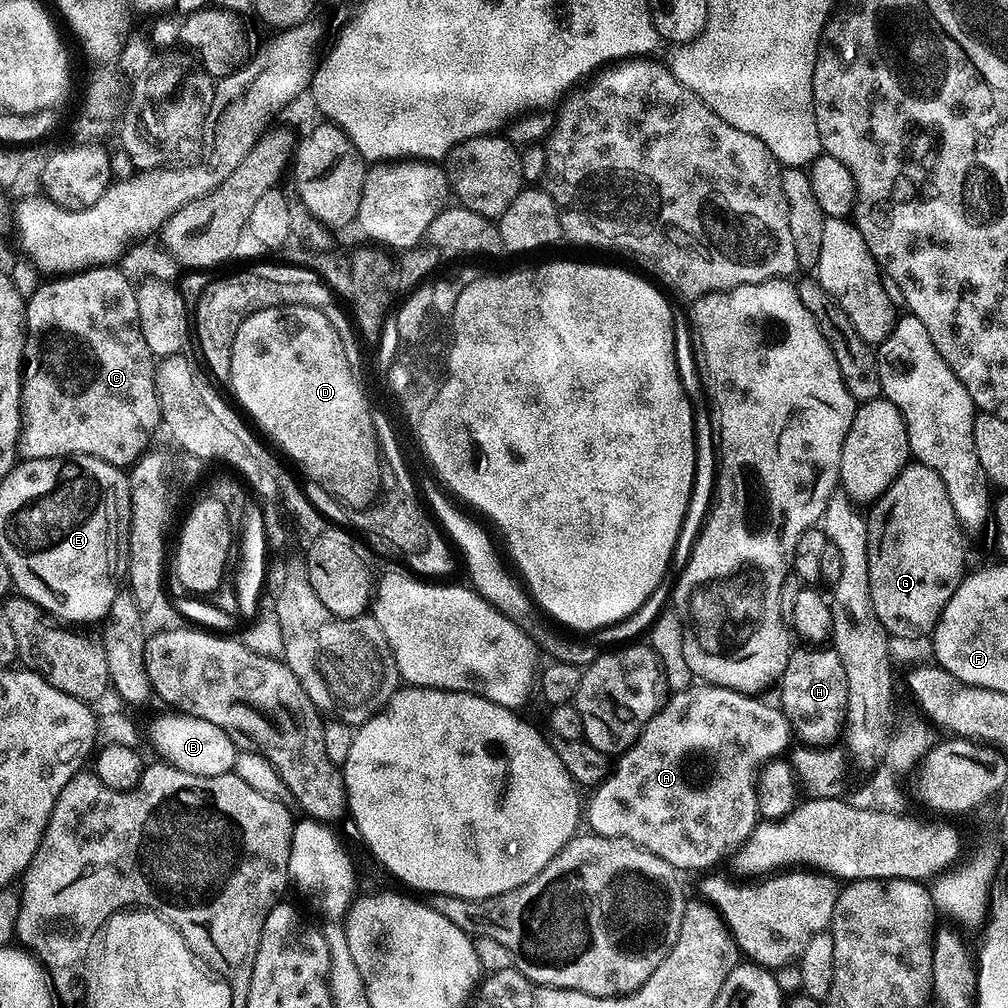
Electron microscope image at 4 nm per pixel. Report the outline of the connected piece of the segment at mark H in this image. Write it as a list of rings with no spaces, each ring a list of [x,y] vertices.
[[[831,646],[825,648],[793,647],[780,688],[782,711],[789,724],[798,733],[805,745],[828,746],[836,735],[841,735],[848,711],[848,683],[842,658]]]

